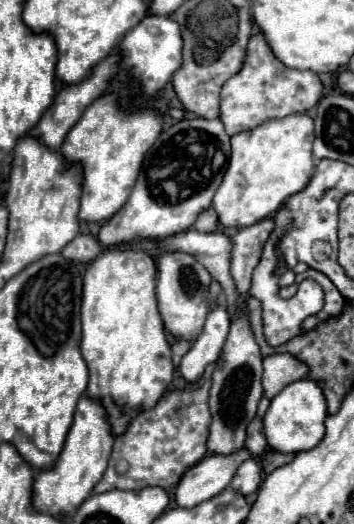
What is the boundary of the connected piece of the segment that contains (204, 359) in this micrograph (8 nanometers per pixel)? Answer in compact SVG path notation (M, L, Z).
M222 294L218 298L218 306L208 312L204 330L200 332L200 336L194 340L194 344L190 346L190 350L180 362L180 374L190 388L196 388L200 384L200 378L204 376L206 366L216 362L216 358L220 356L228 330L230 330L230 318L228 318L226 300Z

